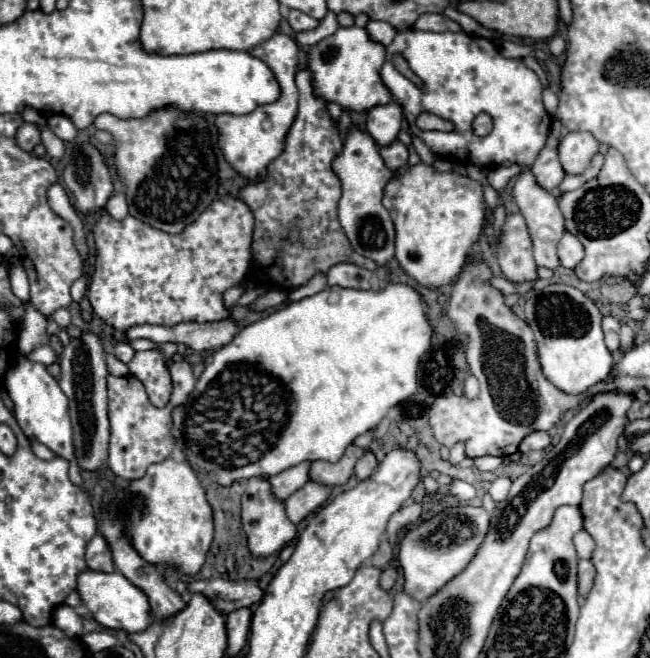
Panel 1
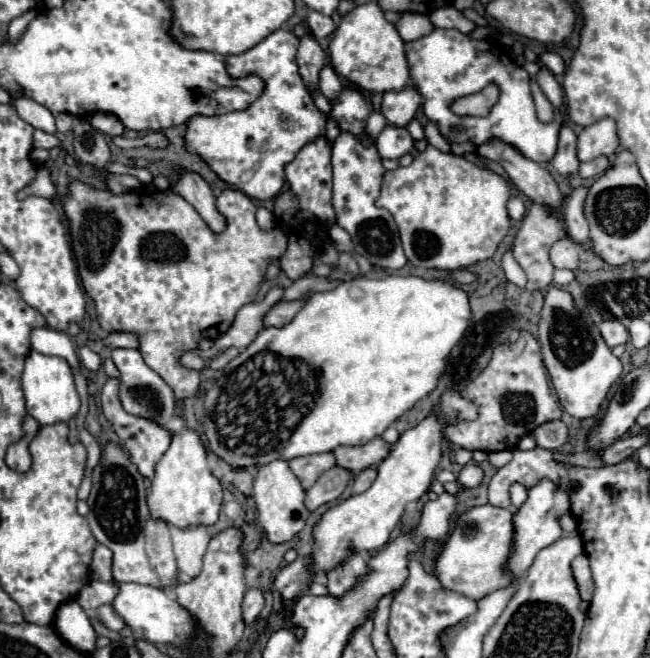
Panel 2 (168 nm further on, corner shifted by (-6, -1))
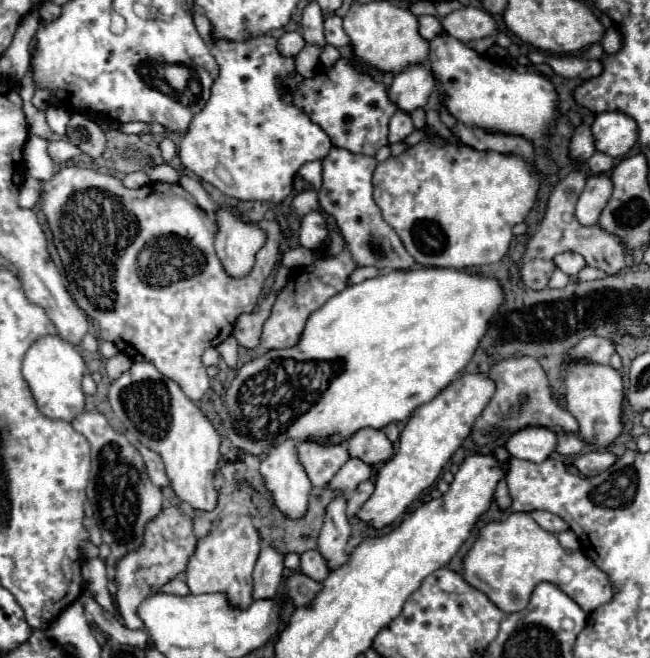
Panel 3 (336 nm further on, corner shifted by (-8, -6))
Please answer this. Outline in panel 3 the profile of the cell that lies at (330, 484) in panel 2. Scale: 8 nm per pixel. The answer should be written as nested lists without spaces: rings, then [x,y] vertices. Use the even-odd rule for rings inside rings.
[[[349,458],[335,474],[335,478],[329,482],[329,486],[341,492],[355,490],[361,482],[369,480],[371,476],[373,476],[373,466],[369,466],[367,462],[361,462],[359,458]]]

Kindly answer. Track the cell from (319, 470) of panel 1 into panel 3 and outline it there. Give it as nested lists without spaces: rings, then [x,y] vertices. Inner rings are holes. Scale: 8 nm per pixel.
[[[359,430],[349,440],[349,452],[353,458],[361,458],[371,466],[379,466],[393,456],[393,442],[383,430]]]

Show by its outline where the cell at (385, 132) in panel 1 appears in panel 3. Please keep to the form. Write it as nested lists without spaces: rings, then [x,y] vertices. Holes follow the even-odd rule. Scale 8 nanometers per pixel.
[[[413,64],[395,76],[389,88],[389,96],[397,104],[397,108],[413,112],[415,108],[427,104],[427,98],[433,92],[433,88],[435,88],[435,76],[427,68],[427,64]]]

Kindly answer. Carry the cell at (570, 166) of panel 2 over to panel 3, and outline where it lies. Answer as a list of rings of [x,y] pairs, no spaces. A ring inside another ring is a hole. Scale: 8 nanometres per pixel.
[[[581,124],[577,126],[573,140],[571,140],[571,154],[577,160],[589,160],[595,152],[595,138],[591,134],[591,126]]]

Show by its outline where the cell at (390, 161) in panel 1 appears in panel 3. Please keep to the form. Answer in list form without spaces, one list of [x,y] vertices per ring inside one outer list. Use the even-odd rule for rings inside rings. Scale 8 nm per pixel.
[[[397,110],[397,112],[393,114],[393,118],[389,120],[389,142],[391,142],[391,144],[393,144],[393,142],[401,142],[401,140],[407,138],[413,130],[415,130],[415,126],[413,126],[411,116],[409,116],[407,112],[403,112],[403,110]]]

